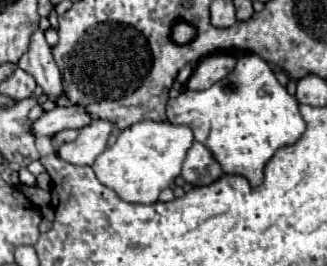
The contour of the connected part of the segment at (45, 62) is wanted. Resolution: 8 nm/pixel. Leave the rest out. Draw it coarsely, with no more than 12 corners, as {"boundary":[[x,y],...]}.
{"boundary":[[44,32],[30,36],[18,66],[32,74],[46,96],[60,96],[60,70]]}

